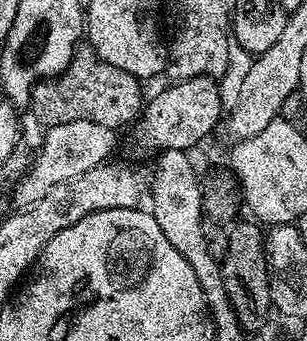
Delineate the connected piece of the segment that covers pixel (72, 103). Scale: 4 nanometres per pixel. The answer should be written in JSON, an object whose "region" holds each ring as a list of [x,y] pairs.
{"region":[[[88,44],[76,47],[67,68],[56,78],[46,78],[33,87],[28,113],[33,113],[41,128],[71,124],[75,120],[91,120],[116,131],[120,126],[136,123],[142,109],[142,83],[133,74],[103,62]]]}

